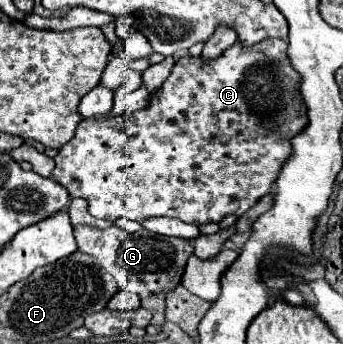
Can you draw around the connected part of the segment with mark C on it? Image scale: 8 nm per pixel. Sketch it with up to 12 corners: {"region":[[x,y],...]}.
{"region":[[287,41],[183,57],[53,179],[109,221],[241,217],[307,121]]}

